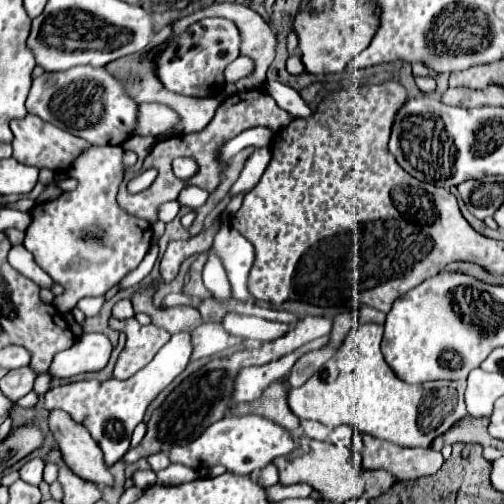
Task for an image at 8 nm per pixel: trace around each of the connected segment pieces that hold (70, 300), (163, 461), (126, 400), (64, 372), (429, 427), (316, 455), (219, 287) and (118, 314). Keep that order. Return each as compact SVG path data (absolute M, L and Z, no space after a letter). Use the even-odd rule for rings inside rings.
M87 147L81 155L75 157L73 165L67 171L67 177L77 179L75 191L63 191L57 199L37 203L31 209L31 225L27 227L27 235L23 247L33 253L35 263L51 275L51 279L65 287L65 293L53 299L53 305L61 313L69 313L79 299L89 295L105 295L113 285L117 285L127 273L137 269L151 247L153 229L143 227L139 219L117 203L117 191L125 177L125 163L123 163L123 147Z
M155 453L155 455L151 455L147 461L149 461L149 465L151 465L151 469L153 469L155 473L161 471L161 469L167 469L167 467L171 465L167 453Z
M187 331L175 333L171 337L171 341L161 347L161 353L157 353L155 359L147 367L143 367L137 375L133 375L131 379L127 379L127 381L85 379L85 381L65 383L65 385L53 387L45 393L43 407L47 413L51 413L55 409L69 413L71 419L77 421L79 425L83 425L91 433L91 437L97 441L97 445L103 449L105 463L113 465L129 451L133 429L145 419L147 407L179 373L185 371L187 363L191 361L191 353L193 353L191 333L187 333Z
M83 333L71 349L55 355L49 373L57 379L67 379L79 373L99 371L107 365L113 345L103 333Z
M357 325L349 337L339 347L337 355L323 365L319 373L315 373L305 385L289 391L289 409L299 419L315 419L323 423L325 427L333 429L339 425L353 425L357 431L369 433L371 437L385 439L391 443L397 443L401 447L431 447L433 439L439 437L443 431L447 431L447 425L457 423L467 415L463 393L465 393L465 381L435 381L429 383L429 405L425 405L427 387L421 385L407 385L401 381L385 363L381 353L381 339L383 339L383 327L381 325ZM449 415L455 419L449 423Z
M301 437L299 449L285 457L279 457L275 465L279 467L279 483L283 485L307 483L325 499L335 503L347 503L349 499L357 497L375 499L397 483L397 477L393 477L393 473L389 471L361 469L361 457L355 455L353 451L339 449L329 441L315 441L309 437Z
M209 253L209 259L203 269L203 283L211 291L211 297L217 301L231 301L231 283L227 279L223 261L217 253Z
M127 299L119 301L119 303L113 307L113 317L115 317L115 319L131 319L133 315L135 315L133 305L131 305L131 301L127 301Z

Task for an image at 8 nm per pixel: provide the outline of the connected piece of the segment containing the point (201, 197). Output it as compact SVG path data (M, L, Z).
M185 187L181 191L181 195L177 197L177 201L181 205L187 205L191 209L197 209L197 207L201 207L207 201L207 197L209 197L209 193L205 189L201 189L201 187Z

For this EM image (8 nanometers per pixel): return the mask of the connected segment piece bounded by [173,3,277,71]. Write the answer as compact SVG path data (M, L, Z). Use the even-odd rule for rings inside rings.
M237 3L213 5L209 9L203 9L203 11L197 11L197 13L189 15L189 17L177 19L175 27L173 27L173 35L179 35L191 23L195 23L203 17L227 17L227 19L231 19L239 27L241 37L243 37L241 55L251 57L255 61L255 67L265 67L265 71L269 69L269 65L275 59L277 35L263 21L263 17L259 13L255 13L253 9L249 9L245 5L237 5Z

